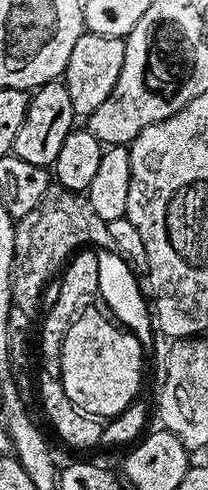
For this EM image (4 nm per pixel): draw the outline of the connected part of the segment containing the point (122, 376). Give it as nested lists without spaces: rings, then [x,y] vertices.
[[[95,310],[80,311],[69,333],[65,333],[58,376],[73,405],[91,415],[114,417],[122,414],[139,395],[145,349],[130,331],[116,325],[102,310]]]

